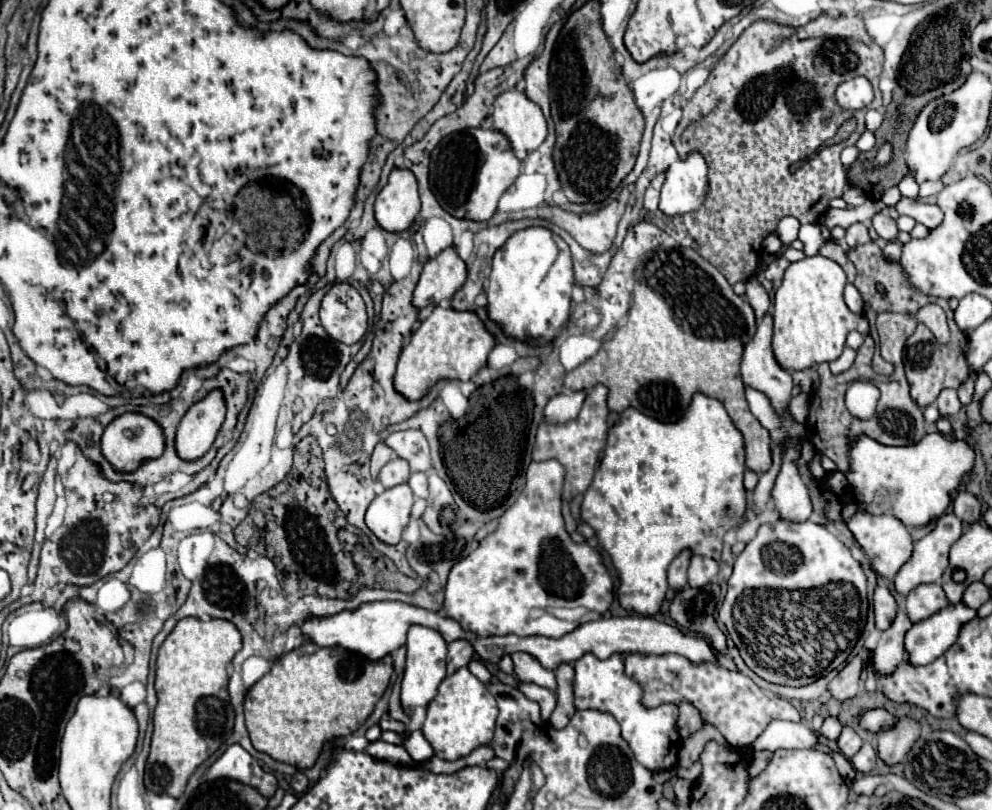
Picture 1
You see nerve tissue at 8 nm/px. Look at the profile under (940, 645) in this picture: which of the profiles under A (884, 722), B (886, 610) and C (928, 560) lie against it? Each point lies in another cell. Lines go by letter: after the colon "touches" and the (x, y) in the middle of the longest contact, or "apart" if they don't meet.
A: apart
B: apart
C: apart

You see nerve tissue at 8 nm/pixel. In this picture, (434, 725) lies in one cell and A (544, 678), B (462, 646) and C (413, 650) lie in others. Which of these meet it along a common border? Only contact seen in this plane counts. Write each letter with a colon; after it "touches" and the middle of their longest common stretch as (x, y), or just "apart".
A: apart
B: touches (457, 669)
C: touches (436, 692)

